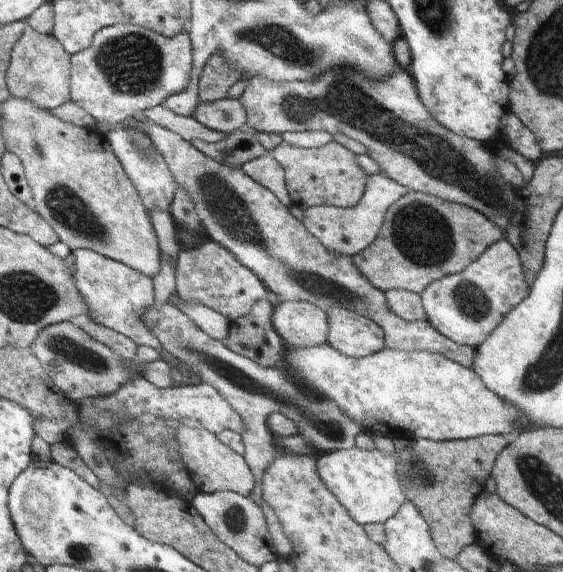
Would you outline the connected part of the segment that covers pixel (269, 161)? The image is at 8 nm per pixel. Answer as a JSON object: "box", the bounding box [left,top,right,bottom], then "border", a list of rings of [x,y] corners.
{"box":[241,152,293,208],"border":[[[270,152],[244,163],[241,169],[254,182],[265,186],[270,192],[273,192],[278,197],[278,200],[282,201],[284,206],[289,208],[293,204],[286,188],[284,169]]]}

